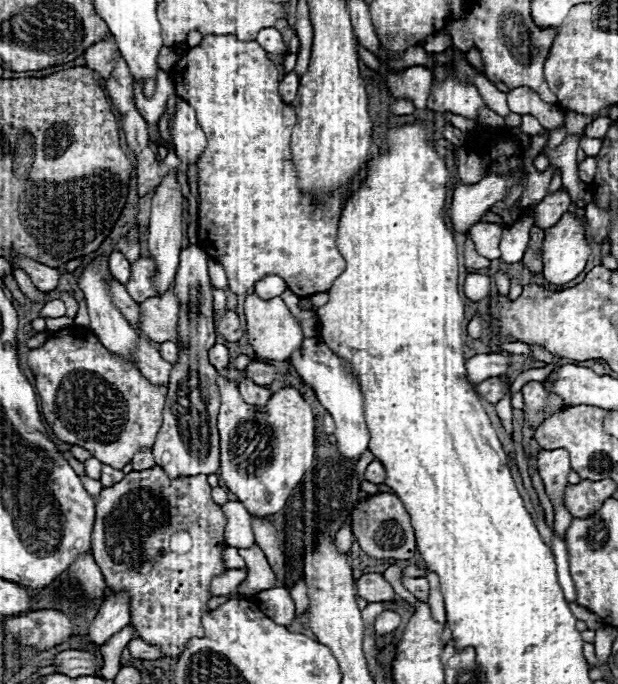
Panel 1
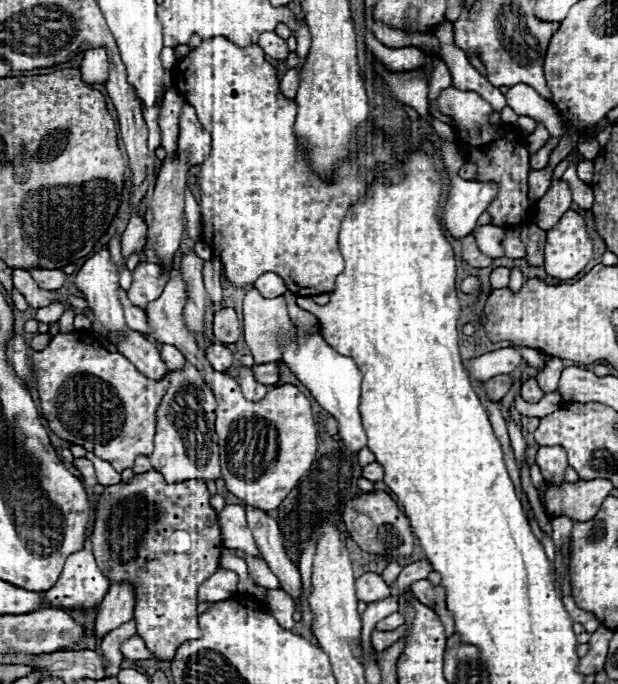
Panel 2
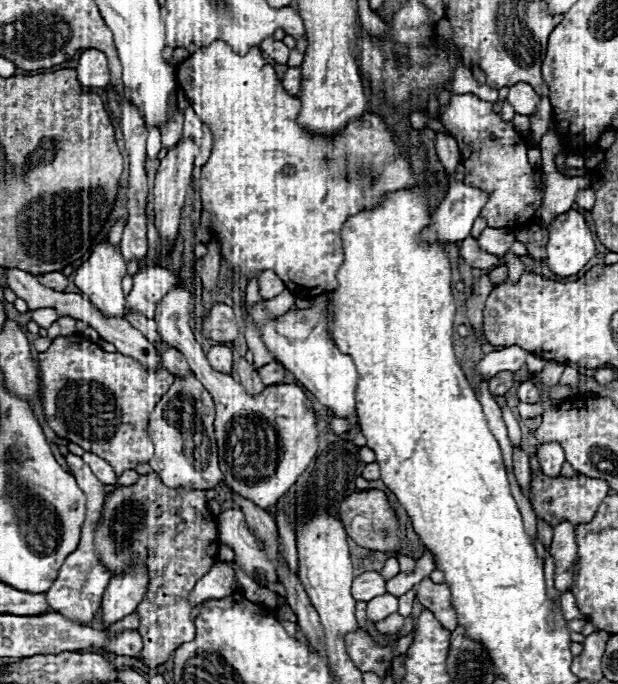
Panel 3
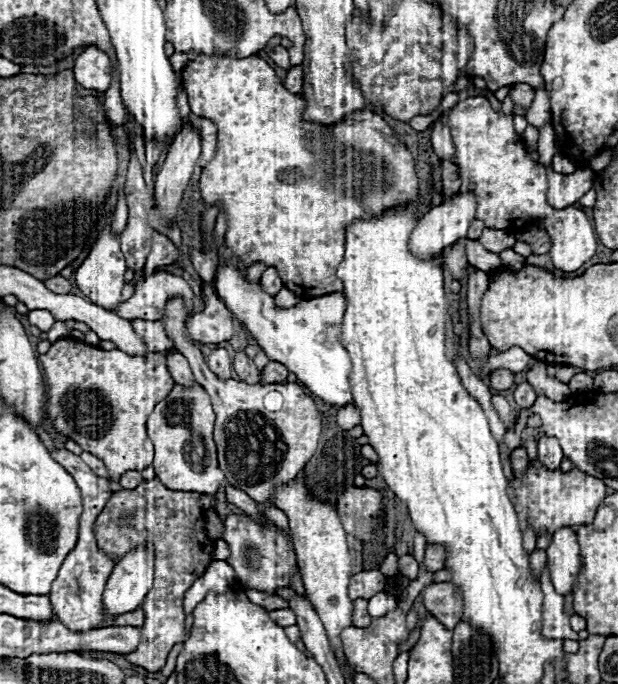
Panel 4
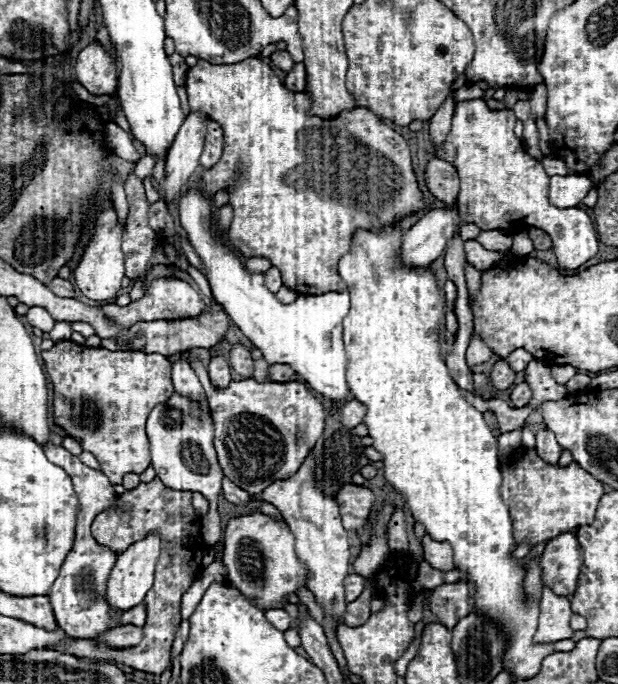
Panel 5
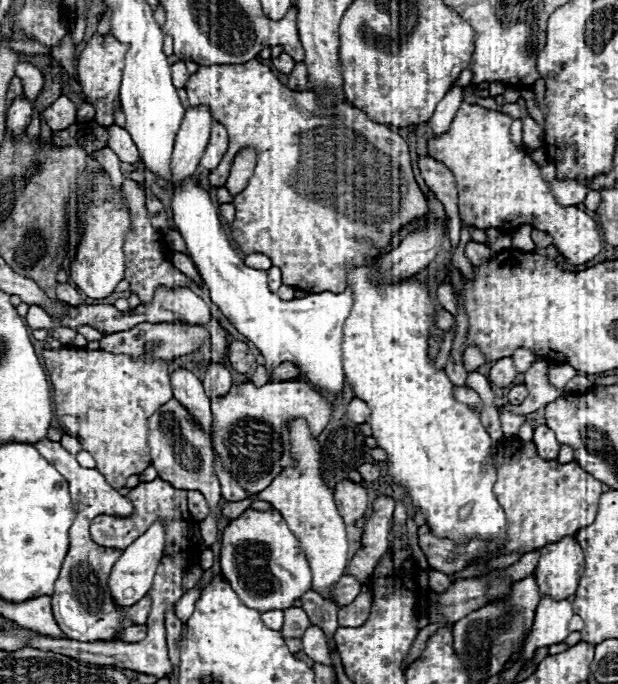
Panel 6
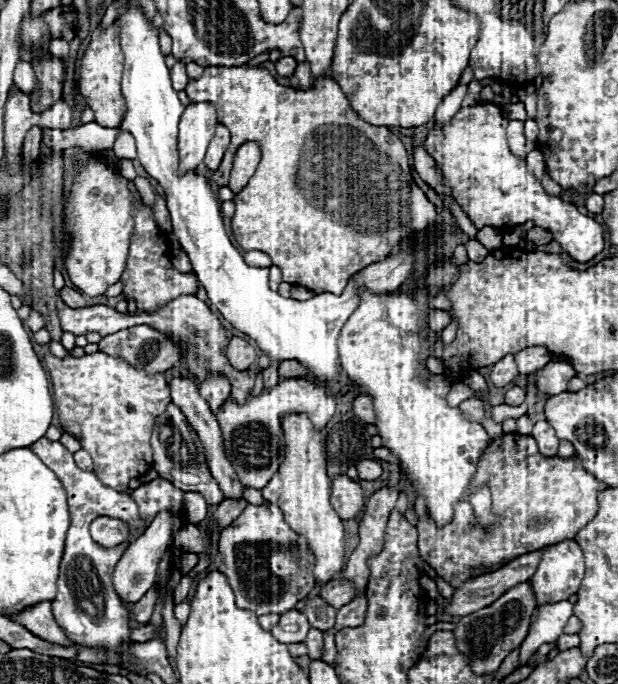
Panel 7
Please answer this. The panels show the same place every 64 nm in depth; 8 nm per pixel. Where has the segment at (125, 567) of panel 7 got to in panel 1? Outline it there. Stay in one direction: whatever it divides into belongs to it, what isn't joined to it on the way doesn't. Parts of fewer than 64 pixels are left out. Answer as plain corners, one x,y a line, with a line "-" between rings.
112,594
104,600
96,618
92,620
90,630
88,630
88,638
94,644
104,646
114,634
118,634
128,624
130,624
128,598
122,594

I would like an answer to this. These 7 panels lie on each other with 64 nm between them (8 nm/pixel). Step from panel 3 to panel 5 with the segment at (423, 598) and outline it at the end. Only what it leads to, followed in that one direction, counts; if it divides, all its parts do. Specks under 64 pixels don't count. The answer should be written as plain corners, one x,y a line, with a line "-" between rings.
464,582
456,584
442,584
438,588
432,588
428,594
430,610
440,618
440,622
446,628
454,628
456,622
472,610
472,600
468,598
472,594
472,586

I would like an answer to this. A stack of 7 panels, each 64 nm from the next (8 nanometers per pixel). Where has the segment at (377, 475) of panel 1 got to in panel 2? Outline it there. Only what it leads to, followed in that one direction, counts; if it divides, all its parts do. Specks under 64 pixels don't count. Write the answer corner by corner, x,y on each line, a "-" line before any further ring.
372,462
372,464
368,464
368,466
362,470
362,476
364,476
366,480
370,480
370,482
380,482
380,480
384,478
384,470
382,470
382,466
380,466
378,462

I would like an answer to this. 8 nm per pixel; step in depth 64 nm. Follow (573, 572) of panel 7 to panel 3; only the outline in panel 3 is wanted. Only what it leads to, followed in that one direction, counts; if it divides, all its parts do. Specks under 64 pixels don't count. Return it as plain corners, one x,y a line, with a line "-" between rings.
558,522
554,526
554,540
550,546
550,554
556,562
556,590
566,592
572,584
572,568
576,560
576,540
574,540
574,524

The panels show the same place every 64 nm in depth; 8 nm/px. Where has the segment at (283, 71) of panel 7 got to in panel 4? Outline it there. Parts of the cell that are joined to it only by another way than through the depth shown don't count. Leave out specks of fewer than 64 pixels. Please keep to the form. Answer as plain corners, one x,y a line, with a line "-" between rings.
274,46
274,48
266,48
268,56
276,62
276,66
280,68
290,68
290,62
288,62
288,50
284,46

